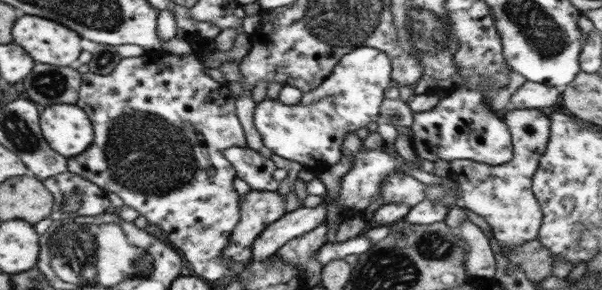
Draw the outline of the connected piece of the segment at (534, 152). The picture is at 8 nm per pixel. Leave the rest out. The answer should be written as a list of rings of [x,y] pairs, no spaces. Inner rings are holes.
[[[512,109],[502,112],[513,144],[512,158],[503,165],[486,165],[466,159],[450,161],[452,181],[458,183],[462,196],[460,207],[481,216],[492,228],[502,250],[514,250],[537,238],[543,222],[539,202],[532,191],[532,178],[546,150],[550,136],[549,116],[540,109]]]

